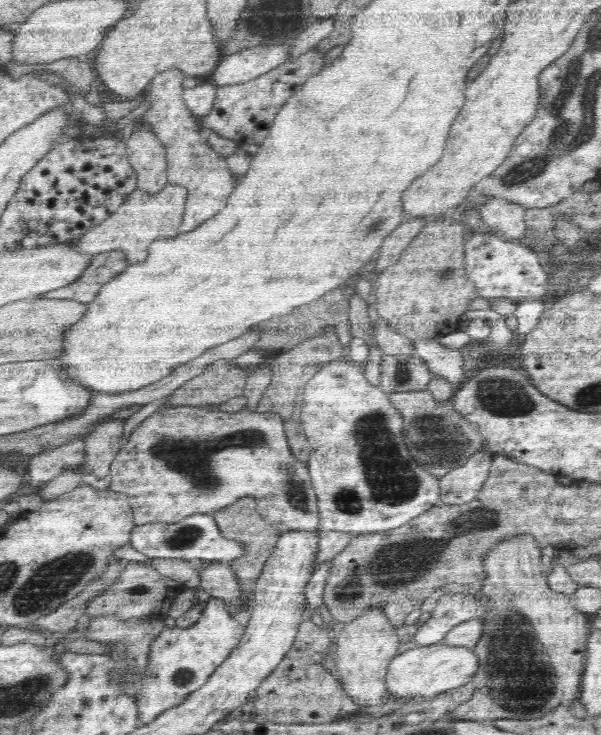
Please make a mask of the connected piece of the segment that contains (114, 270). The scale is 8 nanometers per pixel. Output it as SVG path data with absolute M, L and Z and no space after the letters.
M121 250L93 255L90 264L72 284L46 292L42 298L64 298L88 303L94 296L100 294L100 288L108 280L118 276L128 264L126 255Z

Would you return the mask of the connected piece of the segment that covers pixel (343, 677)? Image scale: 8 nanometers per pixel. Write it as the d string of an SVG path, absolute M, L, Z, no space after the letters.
M368 608L356 620L349 621L344 626L337 640L333 641L336 651L336 669L343 692L350 696L352 702L359 706L363 713L374 713L392 708L388 689L386 689L386 674L390 661L398 655L400 646L397 626L392 625L386 613L380 608Z

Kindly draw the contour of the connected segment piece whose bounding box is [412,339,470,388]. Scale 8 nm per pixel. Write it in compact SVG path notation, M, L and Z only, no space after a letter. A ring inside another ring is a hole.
M416 339L413 343L416 356L424 359L433 375L448 379L458 388L470 375L462 369L466 350L450 349L437 339Z

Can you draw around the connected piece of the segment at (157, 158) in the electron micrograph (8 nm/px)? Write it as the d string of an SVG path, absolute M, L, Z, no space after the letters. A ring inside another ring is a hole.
M138 122L126 142L128 160L136 171L136 188L158 195L167 184L166 147L158 141L155 132Z

